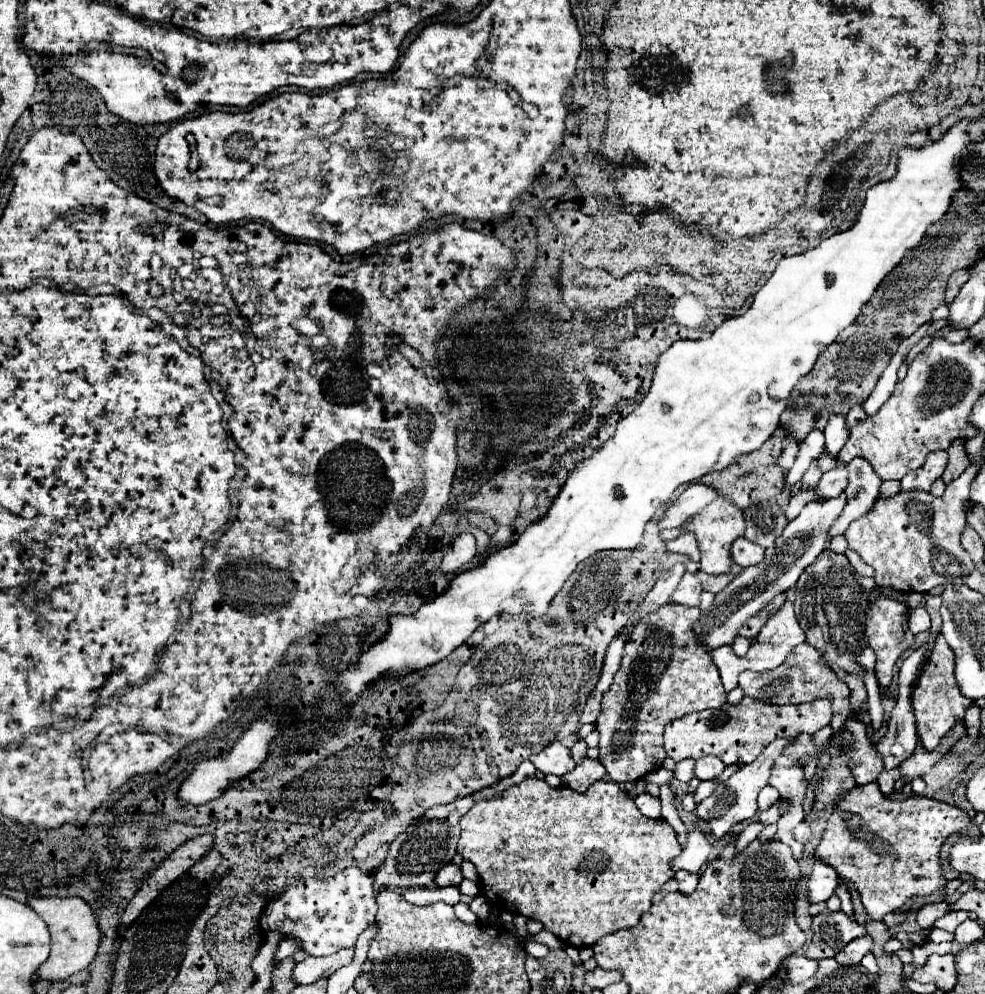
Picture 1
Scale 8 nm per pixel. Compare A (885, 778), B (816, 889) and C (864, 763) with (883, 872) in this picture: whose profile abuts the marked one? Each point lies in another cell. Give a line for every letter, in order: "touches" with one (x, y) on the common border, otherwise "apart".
A: touches (880, 790)
B: touches (832, 866)
C: touches (867, 783)

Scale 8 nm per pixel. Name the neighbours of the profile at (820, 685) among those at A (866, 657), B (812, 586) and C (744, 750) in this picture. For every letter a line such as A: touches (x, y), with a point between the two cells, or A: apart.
A: apart
B: touches (834, 673)
C: touches (796, 703)

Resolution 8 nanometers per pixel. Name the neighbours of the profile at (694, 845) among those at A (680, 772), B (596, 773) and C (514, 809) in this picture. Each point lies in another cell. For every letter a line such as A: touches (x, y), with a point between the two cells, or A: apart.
A: apart
B: apart
C: touches (673, 861)

